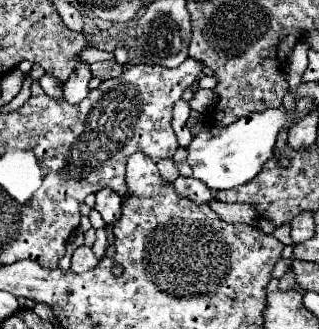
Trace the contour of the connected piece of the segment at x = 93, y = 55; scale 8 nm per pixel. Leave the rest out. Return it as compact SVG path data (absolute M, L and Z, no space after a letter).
M87 47L87 49L83 49L81 53L79 53L79 57L81 57L81 61L85 61L85 63L95 63L95 61L107 61L107 59L113 59L113 53L107 53L107 51L99 51L99 49L95 49L95 47Z

